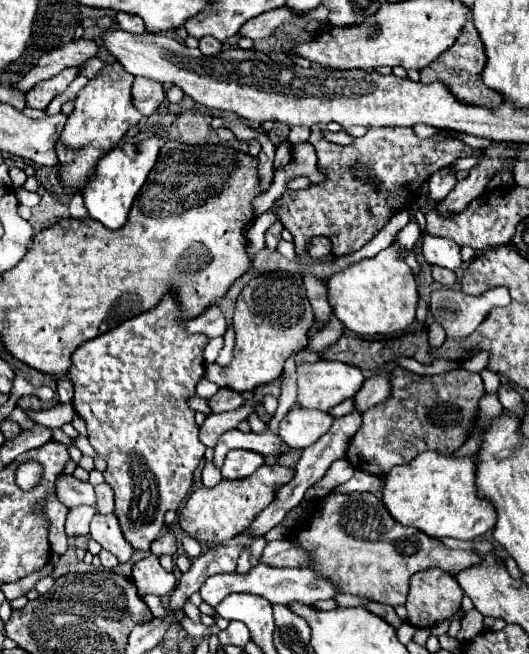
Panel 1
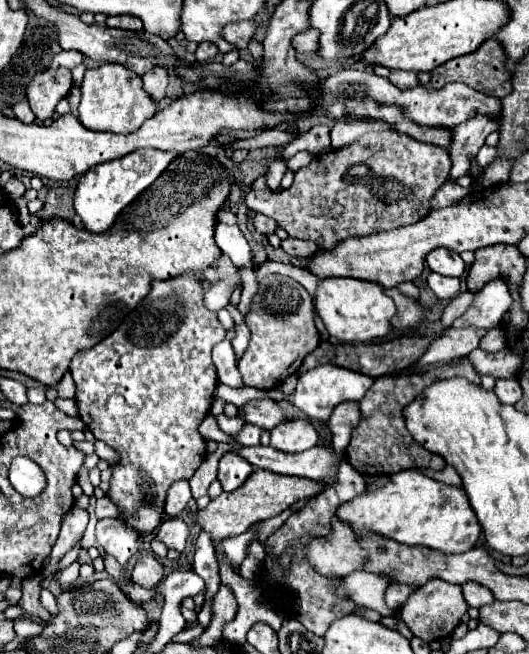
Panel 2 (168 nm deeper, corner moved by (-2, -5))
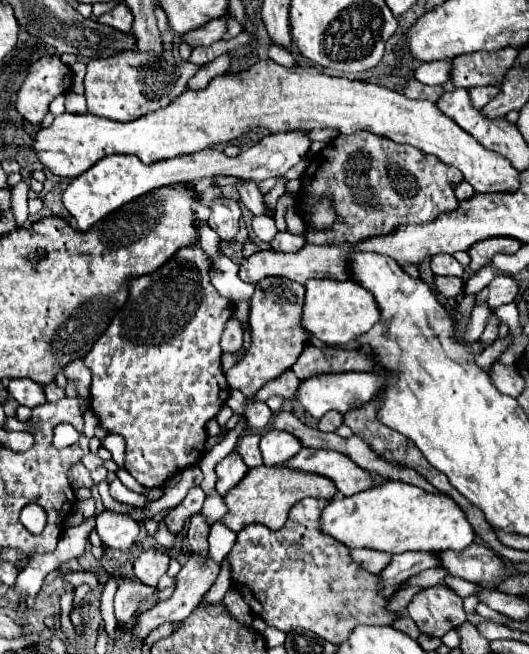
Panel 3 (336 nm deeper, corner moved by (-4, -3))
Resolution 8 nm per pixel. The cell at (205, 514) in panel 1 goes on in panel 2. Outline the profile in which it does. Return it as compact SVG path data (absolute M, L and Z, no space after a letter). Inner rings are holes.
M254 470L240 488L232 492L222 492L220 498L210 500L210 504L204 510L196 510L194 516L196 516L198 526L206 530L210 538L216 542L216 540L224 540L230 536L238 536L240 532L246 532L252 524L272 518L280 514L282 510L286 510L288 506L292 506L294 502L308 498L312 494L318 494L320 490L322 490L320 484L308 478L282 476L282 474L274 474L268 470Z

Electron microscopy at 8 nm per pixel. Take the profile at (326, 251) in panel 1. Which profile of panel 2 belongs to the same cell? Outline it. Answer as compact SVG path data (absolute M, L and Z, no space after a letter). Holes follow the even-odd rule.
M288 238L282 242L282 248L294 256L294 258L312 258L320 248L314 242L306 242L306 240L296 240L296 238Z

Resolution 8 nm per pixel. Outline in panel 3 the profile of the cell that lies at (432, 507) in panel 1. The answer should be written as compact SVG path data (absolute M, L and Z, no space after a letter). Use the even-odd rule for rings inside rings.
M384 482L354 496L330 500L320 514L320 530L348 548L370 548L388 554L410 550L464 550L474 542L474 530L460 506L446 494L426 494L402 482Z

